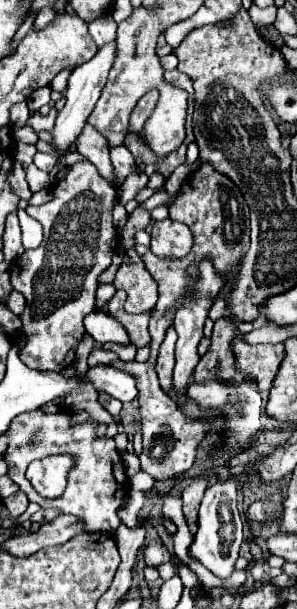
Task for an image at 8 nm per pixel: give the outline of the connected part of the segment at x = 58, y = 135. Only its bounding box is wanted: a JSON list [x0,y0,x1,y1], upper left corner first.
[34,41,116,173]

